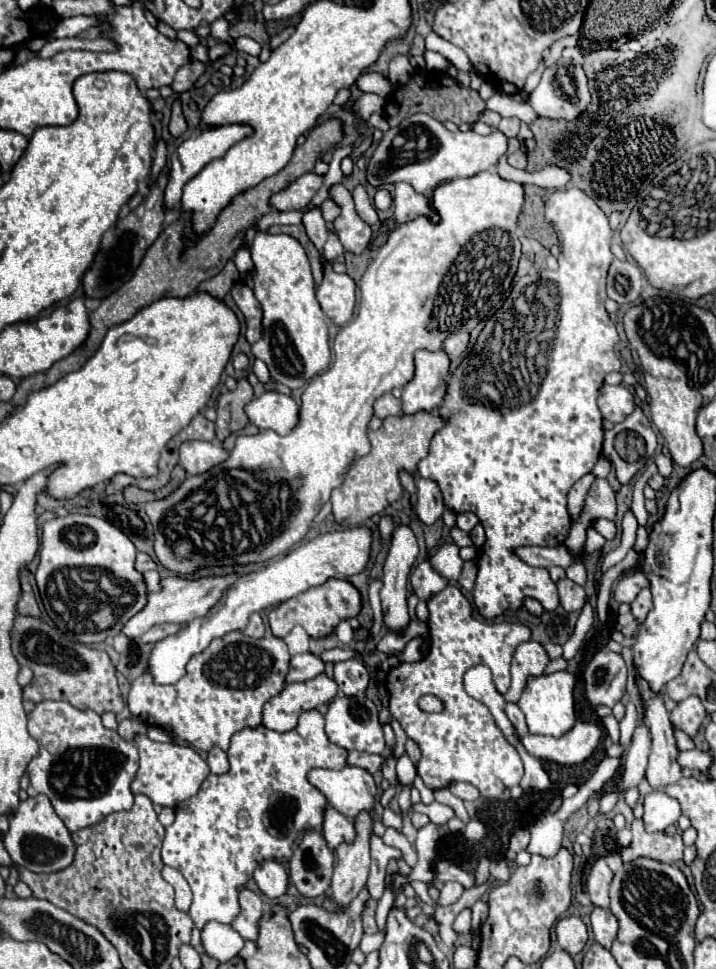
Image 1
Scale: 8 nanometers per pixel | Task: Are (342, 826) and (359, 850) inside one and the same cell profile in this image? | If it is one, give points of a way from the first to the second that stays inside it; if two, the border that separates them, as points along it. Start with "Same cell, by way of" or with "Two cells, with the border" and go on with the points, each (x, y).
Two cells, with the border (334, 849), (337, 849), (341, 844), (350, 843), (356, 840), (357, 831), (354, 827), (354, 821)

